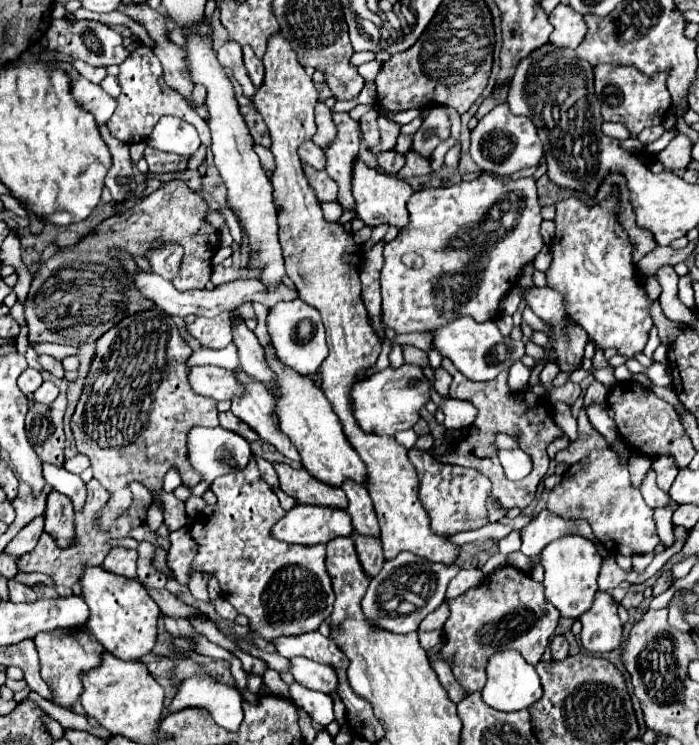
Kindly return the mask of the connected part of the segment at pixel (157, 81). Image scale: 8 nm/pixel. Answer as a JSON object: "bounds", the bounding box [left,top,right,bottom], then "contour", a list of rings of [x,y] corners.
{"bounds":[106,41,210,143],"contour":[[[136,41],[134,51],[128,55],[128,59],[124,59],[124,63],[120,63],[120,75],[118,75],[118,79],[120,79],[122,93],[118,95],[118,107],[116,107],[114,115],[112,115],[112,119],[106,123],[108,129],[110,129],[110,133],[116,139],[120,139],[124,143],[146,141],[160,117],[174,115],[174,117],[180,117],[180,119],[192,123],[198,129],[200,139],[210,141],[210,131],[208,131],[206,123],[186,103],[186,99],[182,99],[182,95],[178,95],[178,91],[174,91],[172,87],[164,85],[160,61],[154,57],[154,53],[150,51],[150,47],[146,47],[142,41]]]}

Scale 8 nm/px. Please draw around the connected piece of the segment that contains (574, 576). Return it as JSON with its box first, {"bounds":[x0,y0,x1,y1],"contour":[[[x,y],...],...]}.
{"bounds":[540,535,602,619],"contour":[[[566,535],[542,549],[540,565],[544,567],[544,595],[560,611],[562,617],[578,619],[584,611],[590,609],[594,593],[598,589],[596,577],[600,571],[600,563],[602,557],[598,553],[598,547],[594,545],[594,541],[582,535]]]}

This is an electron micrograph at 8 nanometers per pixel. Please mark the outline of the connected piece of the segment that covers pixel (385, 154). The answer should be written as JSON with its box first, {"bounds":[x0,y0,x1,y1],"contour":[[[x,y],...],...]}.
{"bounds":[376,149,404,175],"contour":[[[396,149],[382,151],[382,153],[376,155],[376,159],[378,159],[378,165],[390,175],[396,175],[402,169],[402,165],[404,165],[404,155],[398,153]]]}

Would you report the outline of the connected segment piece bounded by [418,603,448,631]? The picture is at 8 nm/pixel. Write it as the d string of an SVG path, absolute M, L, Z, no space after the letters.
M446 603L440 605L436 611L432 611L418 627L418 631L436 631L436 629L442 629L442 625L446 623L448 619L448 607Z

